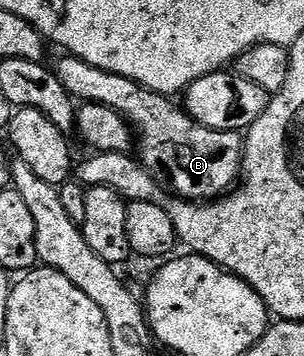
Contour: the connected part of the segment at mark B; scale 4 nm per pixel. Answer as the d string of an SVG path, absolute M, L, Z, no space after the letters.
M63 55L53 72L76 102L104 105L120 113L137 134L138 160L146 169L160 169L171 180L170 188L178 196L200 203L213 201L240 180L245 141L239 133L205 127L193 120L186 108L178 109L170 96L149 91L133 79L93 67L79 57Z

